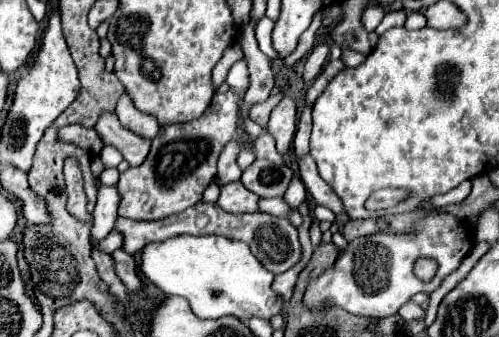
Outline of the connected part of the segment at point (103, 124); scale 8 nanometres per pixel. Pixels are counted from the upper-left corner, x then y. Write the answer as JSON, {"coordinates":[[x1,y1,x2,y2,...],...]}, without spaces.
{"coordinates":[[102,112,94,128,100,134,104,146,114,146,120,150,130,166,140,166,148,156,150,140,144,140,142,136,126,130,116,118,116,112]]}

